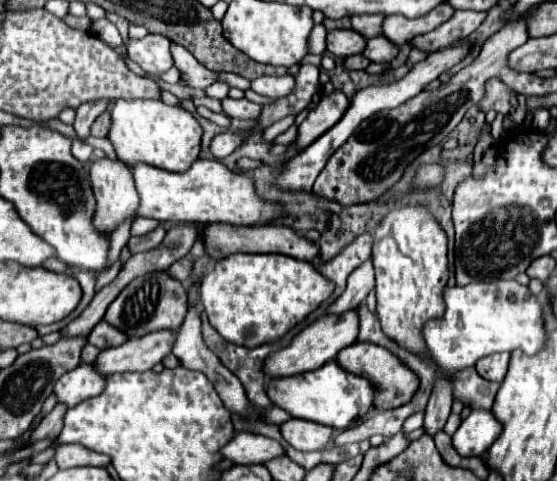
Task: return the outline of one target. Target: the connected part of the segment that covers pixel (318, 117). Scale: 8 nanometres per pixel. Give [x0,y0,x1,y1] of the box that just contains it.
[293,89,349,151]

